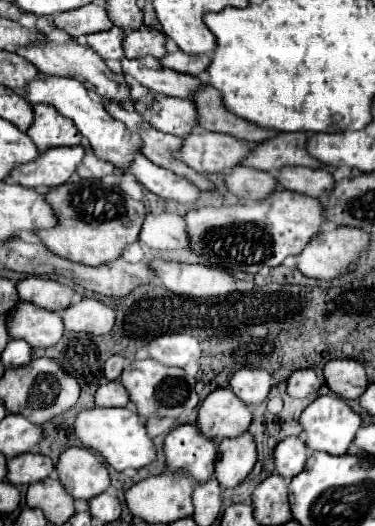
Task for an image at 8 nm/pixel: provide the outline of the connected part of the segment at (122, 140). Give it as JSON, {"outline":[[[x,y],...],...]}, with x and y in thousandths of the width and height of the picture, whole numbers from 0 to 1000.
{"outline":[[[104,143],[99,150],[77,154],[72,165],[61,165],[51,177],[83,200],[125,196],[125,200],[141,200],[163,219],[184,222],[205,238],[211,253],[237,268],[237,276],[248,279],[259,298],[296,306],[323,325],[333,325],[333,306],[344,306],[344,291],[371,291],[371,283],[376,283],[376,268],[365,268],[365,260],[355,260],[355,253],[333,253],[333,238],[323,241],[317,230],[301,230],[301,222],[291,222],[291,215],[280,215],[280,207],[269,207],[269,196],[259,188],[237,184],[237,173],[227,169],[227,162],[189,146]]]}

